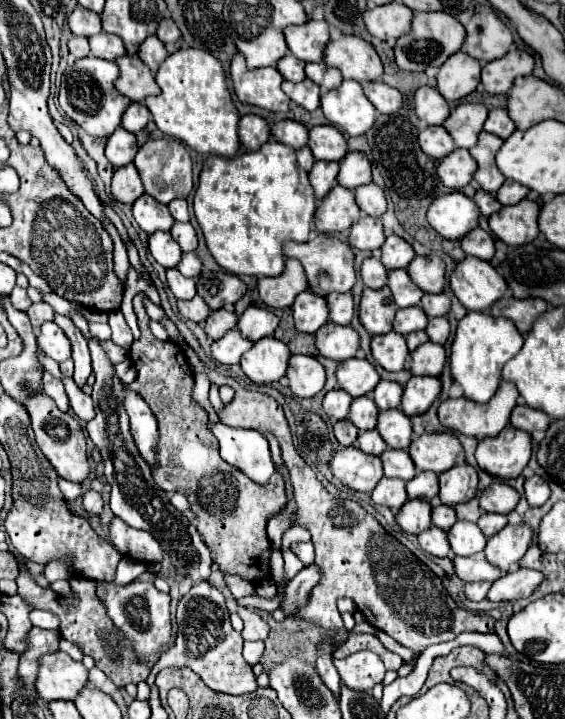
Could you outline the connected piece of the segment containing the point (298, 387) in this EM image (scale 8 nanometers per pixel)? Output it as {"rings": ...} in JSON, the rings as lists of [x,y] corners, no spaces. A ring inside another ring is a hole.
{"rings":[[[292,356],[286,378],[294,396],[312,398],[324,388],[326,370],[314,356]]]}

